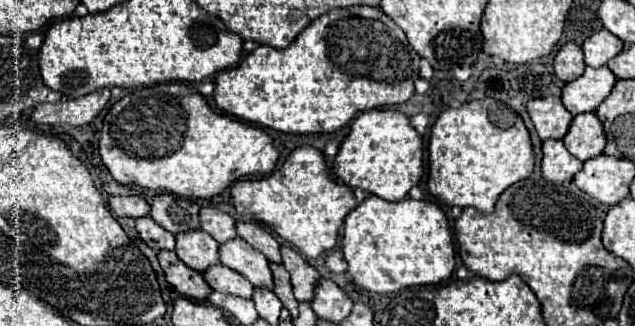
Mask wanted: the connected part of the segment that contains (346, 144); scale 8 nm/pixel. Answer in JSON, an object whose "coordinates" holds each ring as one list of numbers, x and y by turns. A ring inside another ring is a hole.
{"coordinates":[[365,111,353,121,351,133,339,147,333,171,349,187,361,187,385,201,401,201,423,175,421,135,411,127,409,117,399,111]]}

